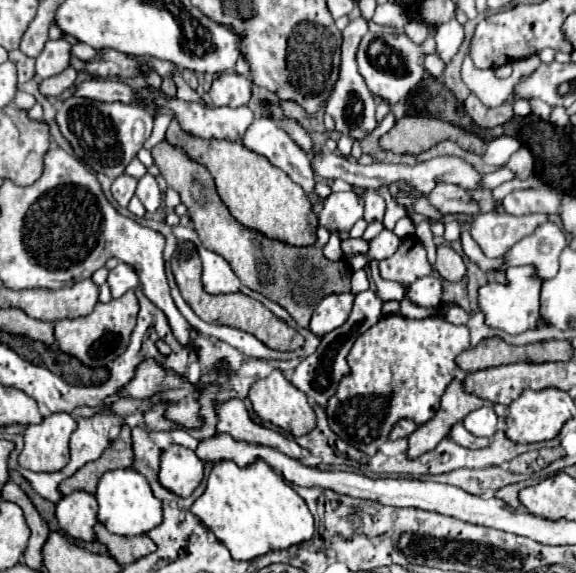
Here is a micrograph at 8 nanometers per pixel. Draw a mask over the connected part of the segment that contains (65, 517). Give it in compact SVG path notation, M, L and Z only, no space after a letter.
M73 492L57 502L57 520L69 536L91 542L95 540L93 528L97 524L97 510L99 504L93 494Z

